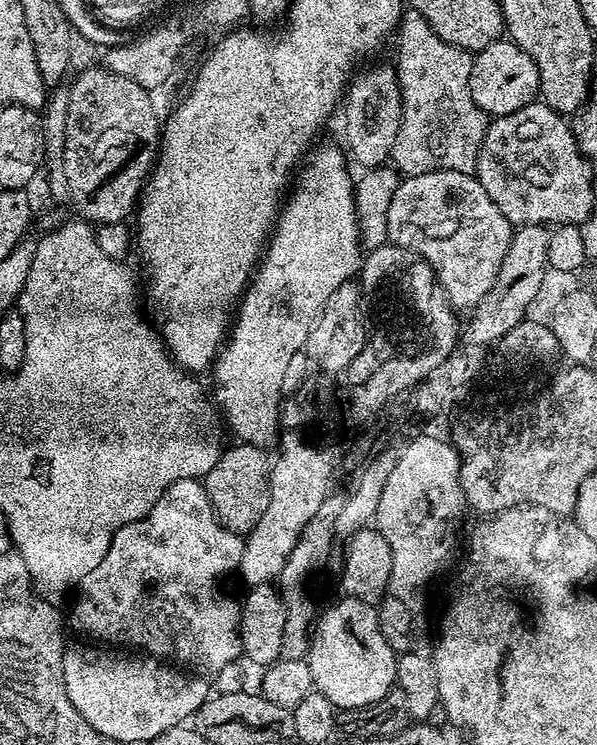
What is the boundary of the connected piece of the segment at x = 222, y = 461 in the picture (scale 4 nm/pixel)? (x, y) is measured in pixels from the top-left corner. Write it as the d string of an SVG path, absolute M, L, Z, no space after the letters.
M233 443L233 448L225 447L221 451L218 462L202 477L202 483L206 492L206 498L214 510L214 514L220 519L220 524L226 526L230 531L237 534L246 534L258 526L258 518L262 518L262 513L266 511L268 501L268 474L270 471L269 457L264 457L265 453L252 444Z

